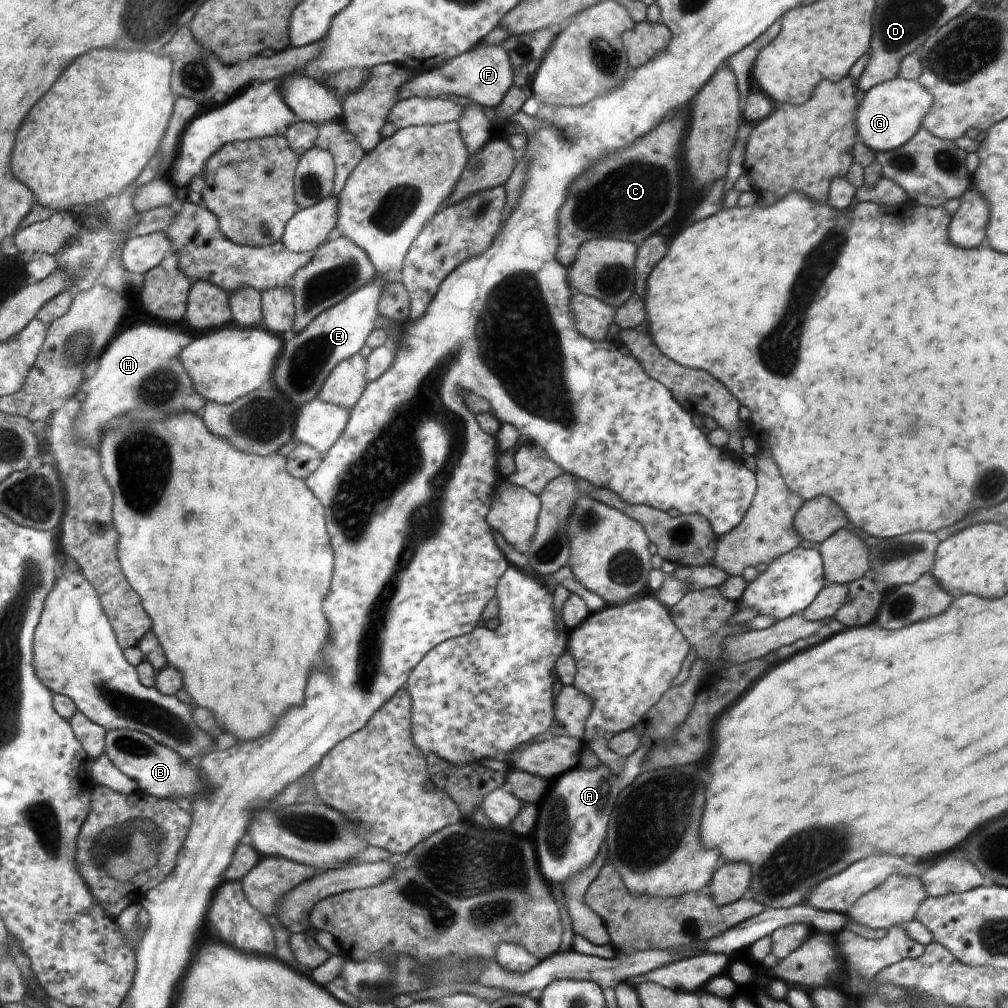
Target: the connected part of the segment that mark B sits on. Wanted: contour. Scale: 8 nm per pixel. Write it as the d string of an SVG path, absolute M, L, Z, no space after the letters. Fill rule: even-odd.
M114 729L107 734L107 752L110 758L114 761L114 764L128 776L139 782L141 790L148 792L150 796L158 796L162 800L173 800L176 797L183 797L184 799L194 804L194 800L200 800L200 798L208 798L214 790L210 788L208 780L202 778L202 764L198 761L187 762L176 751L173 751L170 747L160 744L154 737L142 731L133 731L132 729Z

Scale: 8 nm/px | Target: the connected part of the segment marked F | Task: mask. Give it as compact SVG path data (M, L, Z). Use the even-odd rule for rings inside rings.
M480 45L475 49L465 52L463 55L455 56L454 59L442 61L435 68L420 73L417 69L412 79L408 79L399 87L400 99L418 97L421 99L444 99L448 96L466 96L483 108L497 108L506 98L508 90L512 88L514 72L510 66L508 55L501 45Z

